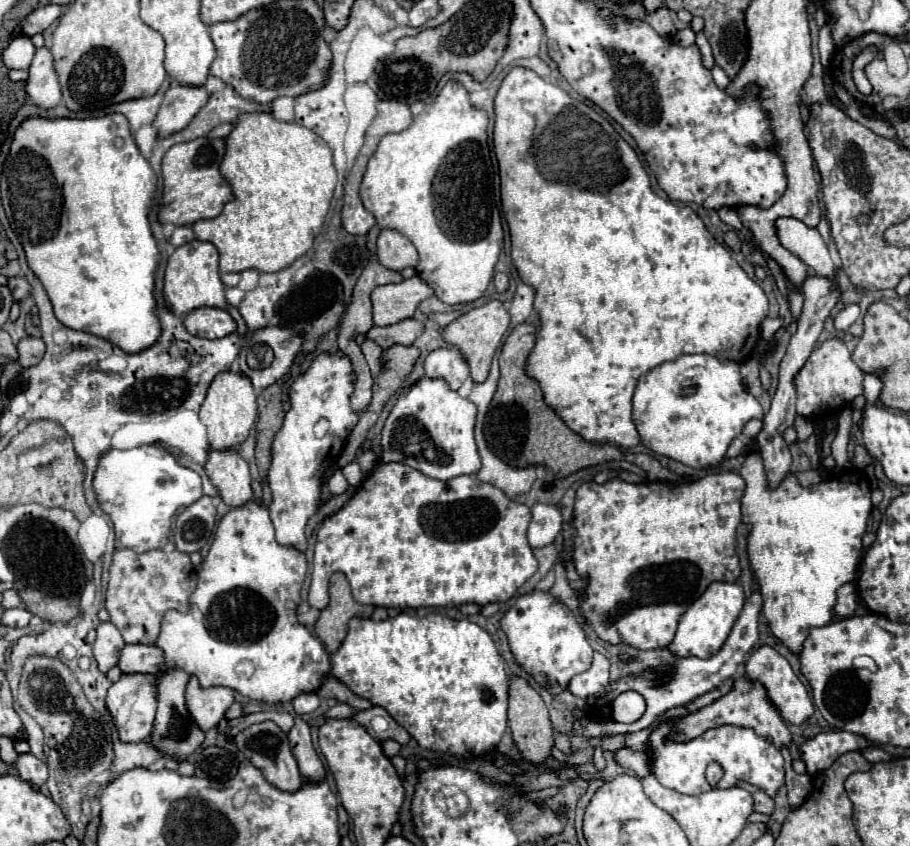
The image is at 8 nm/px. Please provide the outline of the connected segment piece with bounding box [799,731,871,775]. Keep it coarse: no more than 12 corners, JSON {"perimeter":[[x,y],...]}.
{"perimeter":[[847,731],[819,733],[799,753],[807,773],[829,769],[841,753],[871,743]]}

